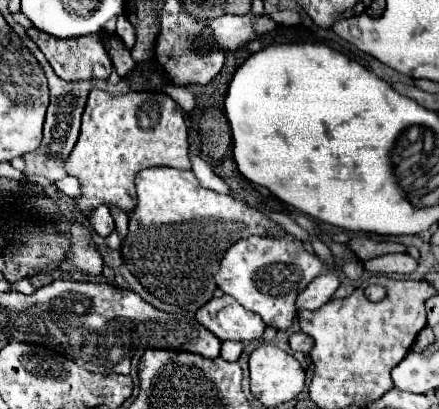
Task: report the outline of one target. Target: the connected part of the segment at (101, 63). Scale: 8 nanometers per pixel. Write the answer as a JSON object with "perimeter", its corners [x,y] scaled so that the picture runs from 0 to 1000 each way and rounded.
{"perimeter":[[[66,68],[62,83],[75,93],[75,103],[93,117],[112,156],[121,161],[125,181],[139,186],[144,196],[203,196],[203,191],[248,191],[257,156],[239,127],[239,112],[226,103],[226,83],[212,88],[189,88],[189,93],[121,93],[116,83],[103,83],[84,68]]]}

